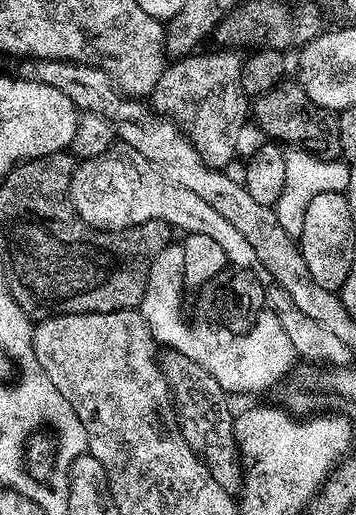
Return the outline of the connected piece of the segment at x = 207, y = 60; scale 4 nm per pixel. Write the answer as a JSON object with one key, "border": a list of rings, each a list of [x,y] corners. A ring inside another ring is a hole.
{"border":[[[234,50],[214,52],[208,56],[191,54],[167,63],[164,74],[160,74],[160,82],[156,82],[154,87],[152,104],[158,112],[165,113],[167,117],[176,118],[205,164],[213,168],[225,169],[226,163],[236,156],[234,151],[236,130],[240,130],[240,126],[248,120],[248,97],[240,86],[243,57]]]}

